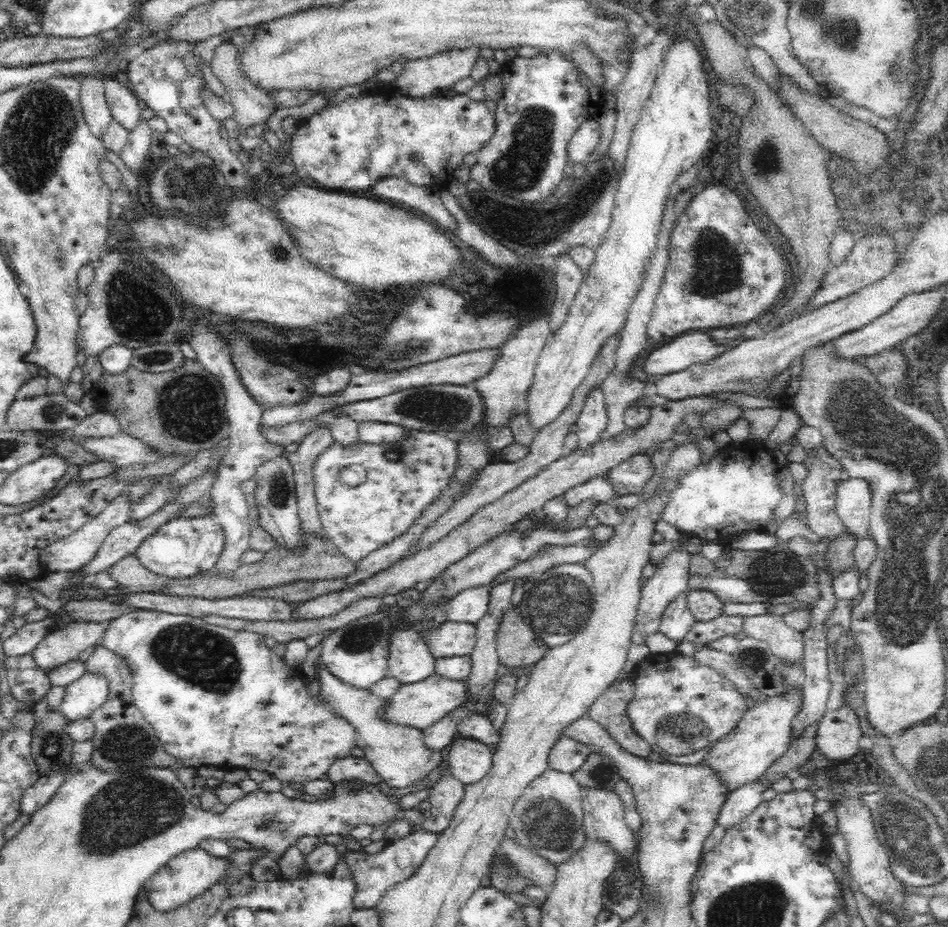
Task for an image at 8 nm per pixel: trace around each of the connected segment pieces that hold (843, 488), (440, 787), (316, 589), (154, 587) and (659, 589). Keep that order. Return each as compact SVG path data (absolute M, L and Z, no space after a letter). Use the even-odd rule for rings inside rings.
M849 478L837 486L835 511L844 528L858 541L870 535L871 490L860 478Z
M447 760L441 766L440 778L429 789L430 808L425 814L421 825L417 826L421 830L438 834L450 824L450 820L456 812L456 806L464 798L465 788L465 785L452 775Z
M334 577L318 580L295 580L286 584L259 588L236 595L236 598L271 598L272 600L285 600L286 602L299 603L311 598L342 590L346 587L346 577Z
M135 554L116 562L108 568L108 574L119 582L119 588L130 592L158 592L168 588L171 580L142 566Z
M678 545L674 552L664 558L662 562L655 565L657 569L654 575L642 586L636 622L634 623L633 631L631 632L632 646L646 645L646 638L648 638L650 634L659 632L662 614L664 614L664 611L668 608L668 604L670 604L672 600L676 600L676 596L680 596L682 592L688 591L687 568L690 566L690 554L685 550L681 550L681 546Z

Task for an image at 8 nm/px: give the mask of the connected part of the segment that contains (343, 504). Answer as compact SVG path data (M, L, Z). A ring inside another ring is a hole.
M406 430L406 438L392 444L364 444L344 448L333 442L313 466L314 494L317 511L327 536L353 562L368 556L408 528L419 512L448 484L457 459L457 442L435 432Z

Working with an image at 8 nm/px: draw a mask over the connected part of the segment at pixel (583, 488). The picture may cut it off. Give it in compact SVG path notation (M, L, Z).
M603 472L589 478L582 484L568 489L564 492L564 497L566 497L566 501L571 507L584 500L594 500L595 502L606 504L610 500L618 500L620 493L616 491L616 487L614 487L612 479L608 477L608 473Z

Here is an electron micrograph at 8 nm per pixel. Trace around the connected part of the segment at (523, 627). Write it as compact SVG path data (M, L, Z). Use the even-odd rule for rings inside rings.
M513 605L500 622L496 640L499 663L515 673L529 670L549 649Z

